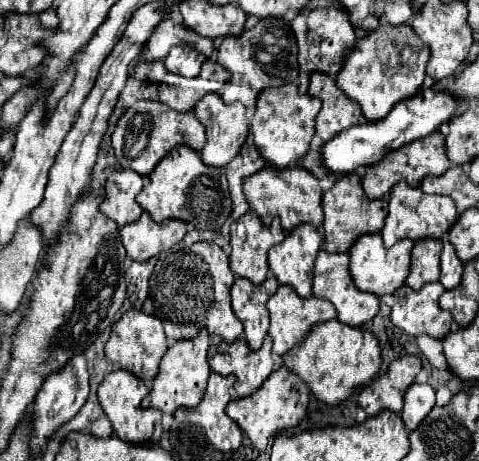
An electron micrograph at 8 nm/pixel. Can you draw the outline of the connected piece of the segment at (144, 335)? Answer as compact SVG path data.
M127 310L111 328L111 336L105 344L105 356L115 366L129 370L137 378L149 380L149 378L157 376L159 362L161 362L163 354L167 352L167 348L169 348L169 344L167 344L163 324L159 322L159 318L143 314L141 310Z

